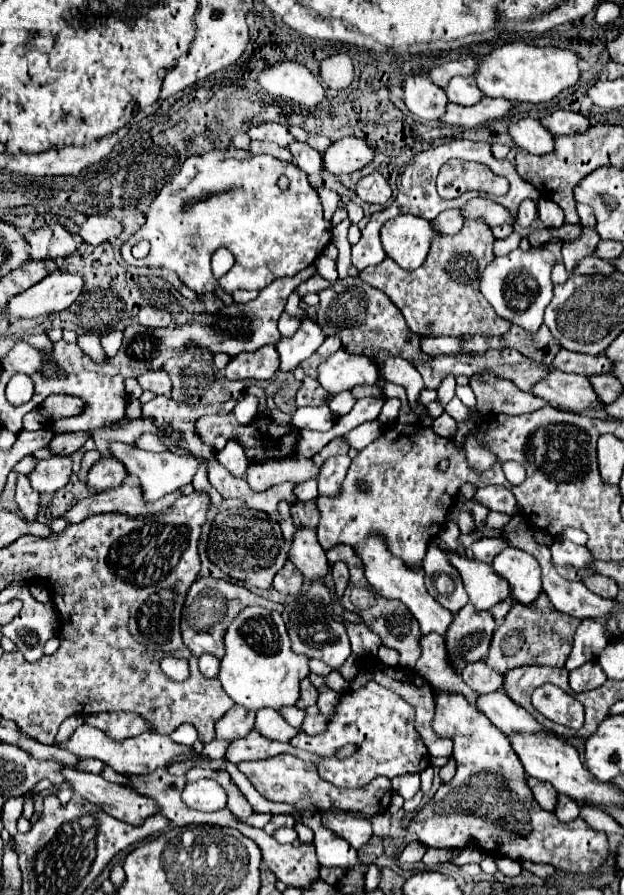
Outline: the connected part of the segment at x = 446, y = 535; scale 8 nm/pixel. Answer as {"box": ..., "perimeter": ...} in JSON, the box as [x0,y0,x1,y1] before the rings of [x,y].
{"box":[439,522,465,556],"perimeter":[[[448,522],[443,528],[439,536],[451,549],[451,554],[455,554],[456,551],[465,556],[463,545],[459,543],[459,534],[461,534],[461,532],[459,532],[458,525],[454,522]]]}

